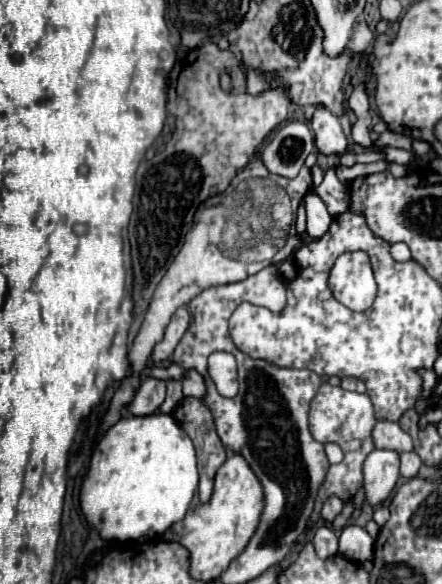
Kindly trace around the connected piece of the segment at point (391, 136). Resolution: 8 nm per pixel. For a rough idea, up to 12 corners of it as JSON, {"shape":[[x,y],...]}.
{"shape":[[385,131],[375,141],[373,149],[379,143],[389,147],[409,149],[411,139],[393,131]]}

